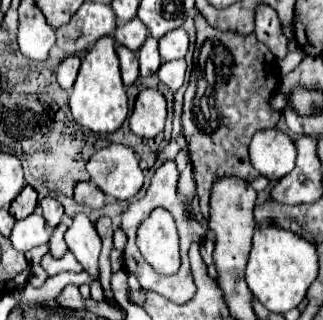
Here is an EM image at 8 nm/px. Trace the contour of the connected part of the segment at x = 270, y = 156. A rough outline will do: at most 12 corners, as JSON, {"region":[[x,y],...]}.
{"region":[[279,128],[255,132],[253,168],[277,182],[295,168],[297,148]]}

